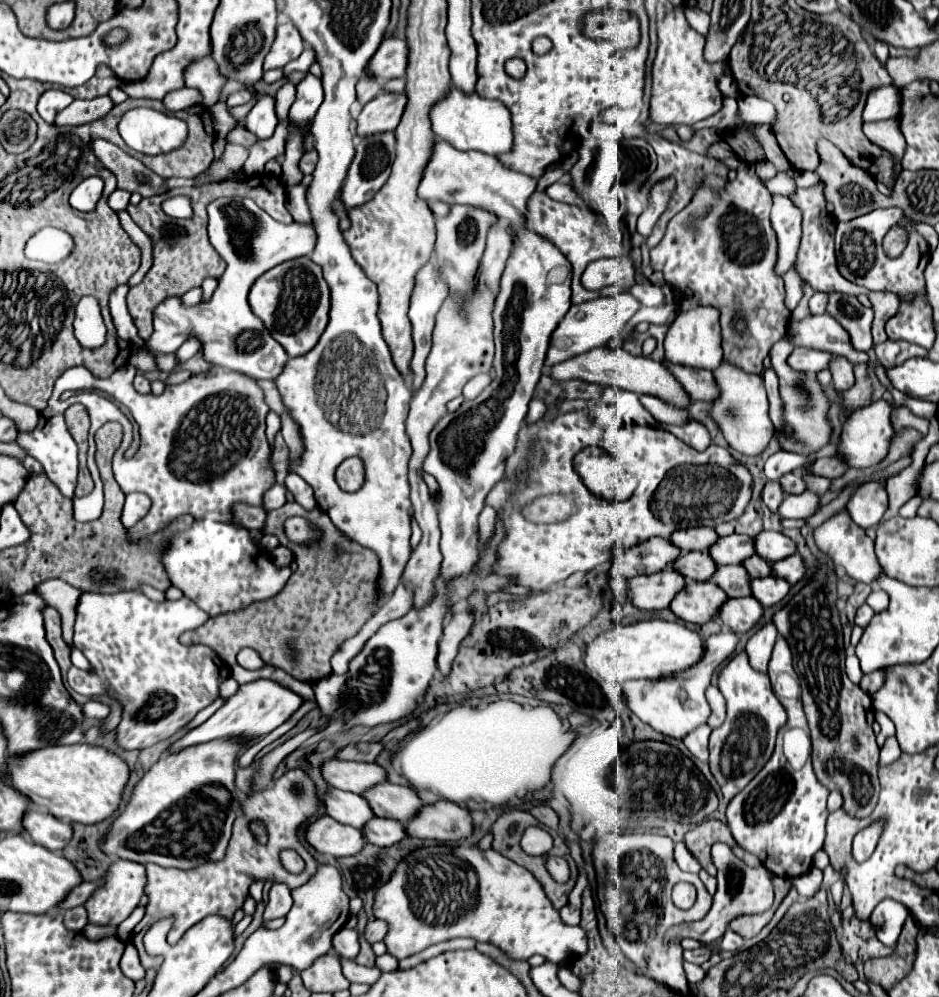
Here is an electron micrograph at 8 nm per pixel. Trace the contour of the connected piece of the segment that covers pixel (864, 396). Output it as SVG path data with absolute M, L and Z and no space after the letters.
M855 365L855 379L857 381L855 381L853 389L841 393L847 409L865 407L871 403L871 383L867 379L867 365Z

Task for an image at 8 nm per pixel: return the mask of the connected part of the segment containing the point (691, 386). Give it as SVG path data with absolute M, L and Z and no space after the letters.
M661 359L661 365L681 381L681 387L693 397L693 399L703 399L703 401L713 401L719 391L713 383L713 373L707 369L689 369L687 365L673 365L667 359Z

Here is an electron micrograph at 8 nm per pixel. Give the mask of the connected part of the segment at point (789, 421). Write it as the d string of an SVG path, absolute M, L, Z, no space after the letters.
M779 341L773 345L771 349L771 365L779 375L779 395L783 401L783 423L785 429L789 429L791 433L787 433L785 429L777 429L775 431L775 439L779 441L779 447L783 451L791 451L791 453L799 453L799 455L813 455L817 453L821 447L825 447L831 441L833 435L833 427L829 423L829 397L823 391L821 383L817 381L815 373L801 373L795 369L789 369L787 359L789 353L793 353L795 345L789 341Z

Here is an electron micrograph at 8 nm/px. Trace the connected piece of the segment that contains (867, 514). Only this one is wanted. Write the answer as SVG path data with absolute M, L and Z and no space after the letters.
M881 483L861 485L847 503L851 519L863 529L877 525L883 519L887 507L889 507L889 497Z

